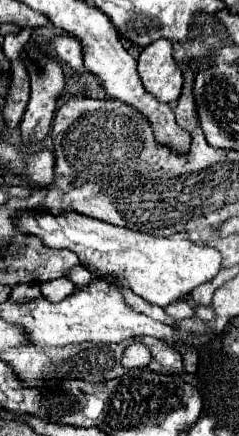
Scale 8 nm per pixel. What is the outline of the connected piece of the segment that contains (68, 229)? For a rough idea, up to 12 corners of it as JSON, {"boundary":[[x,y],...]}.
{"boundary":[[74,211],[18,229],[158,307],[222,267],[218,249]]}

